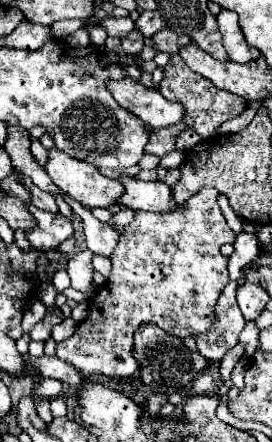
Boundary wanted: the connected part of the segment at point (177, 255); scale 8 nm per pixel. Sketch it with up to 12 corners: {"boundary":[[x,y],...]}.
{"boundary":[[218,191],[136,211],[56,355],[132,377],[132,335],[214,321],[236,233]]}

